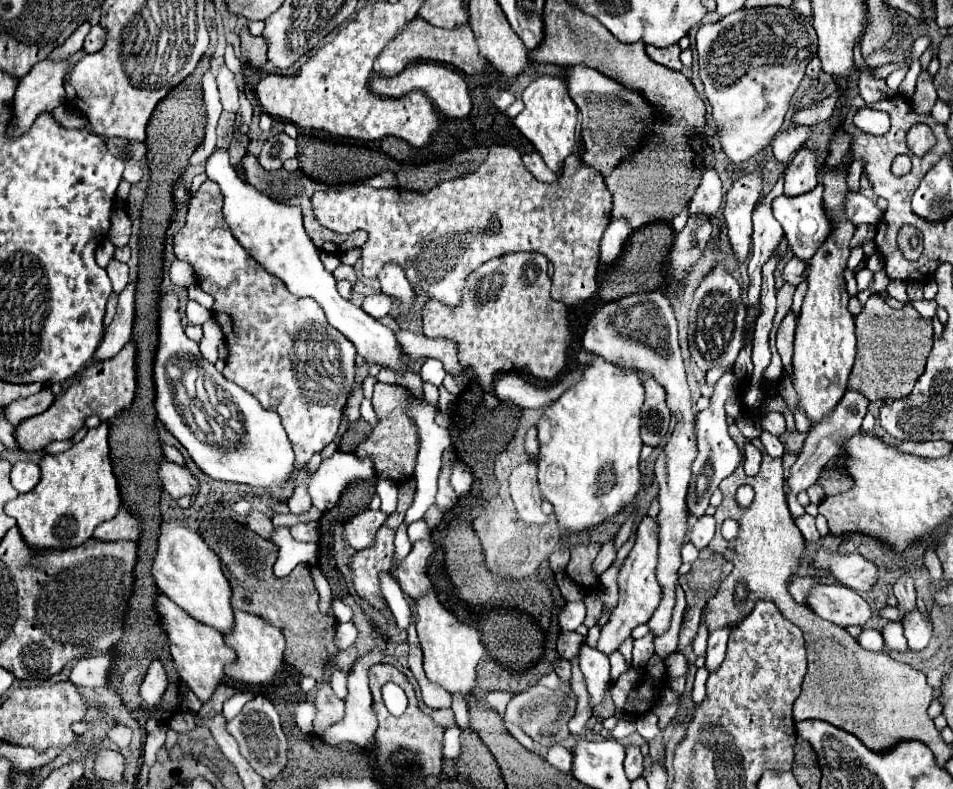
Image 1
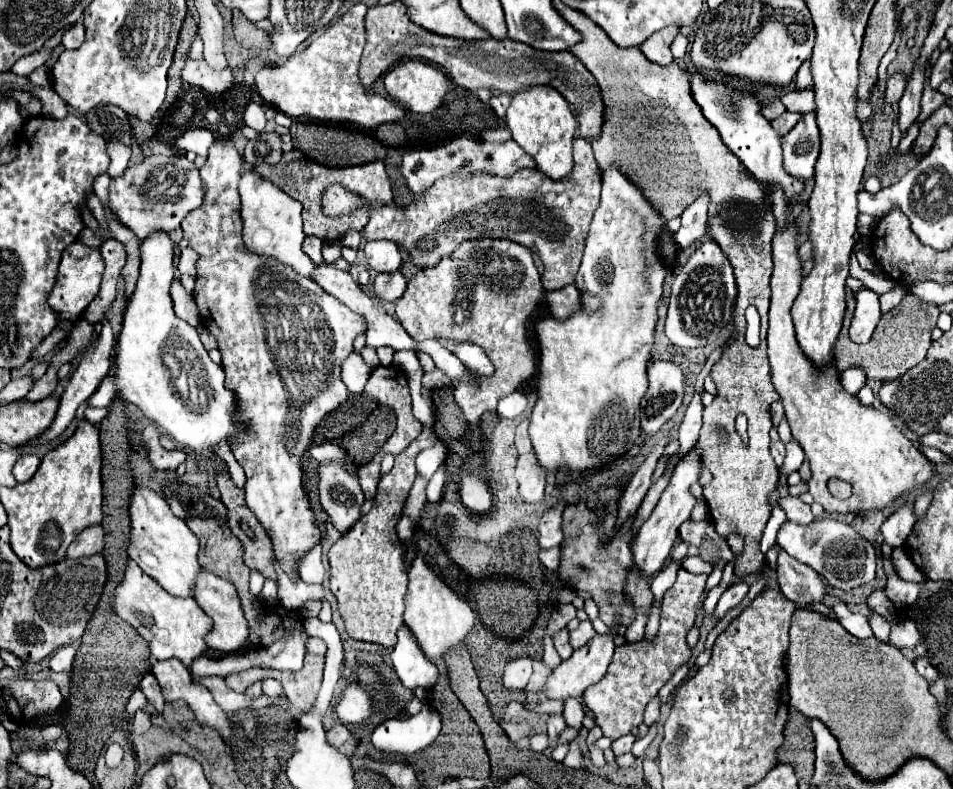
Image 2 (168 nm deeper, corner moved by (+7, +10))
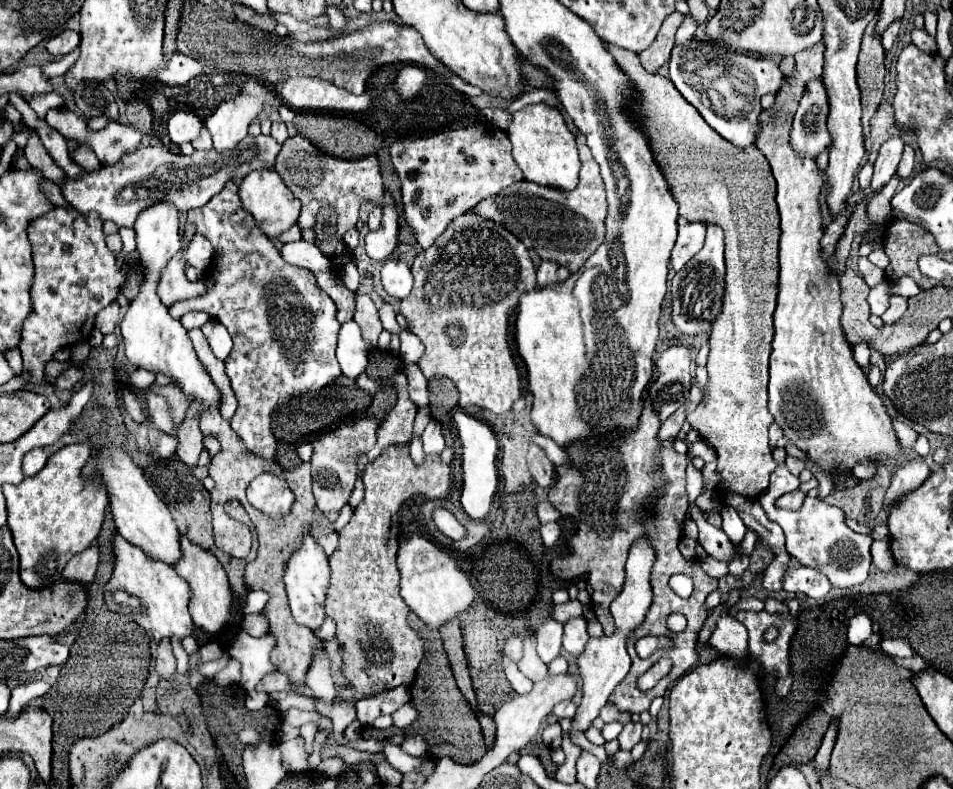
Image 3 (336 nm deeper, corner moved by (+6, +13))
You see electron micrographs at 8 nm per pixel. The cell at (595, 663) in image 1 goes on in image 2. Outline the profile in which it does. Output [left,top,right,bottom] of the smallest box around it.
[569,622,595,650]

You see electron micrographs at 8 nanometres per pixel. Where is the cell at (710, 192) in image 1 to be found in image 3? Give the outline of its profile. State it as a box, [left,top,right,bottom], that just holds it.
[672,223,704,271]

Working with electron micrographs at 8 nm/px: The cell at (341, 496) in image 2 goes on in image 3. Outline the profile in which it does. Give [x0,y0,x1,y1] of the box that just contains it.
[310,419,376,511]

